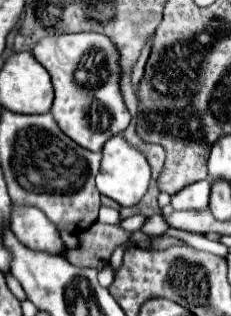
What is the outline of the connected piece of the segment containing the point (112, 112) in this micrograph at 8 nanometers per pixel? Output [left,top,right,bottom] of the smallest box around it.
[34,33,130,151]

